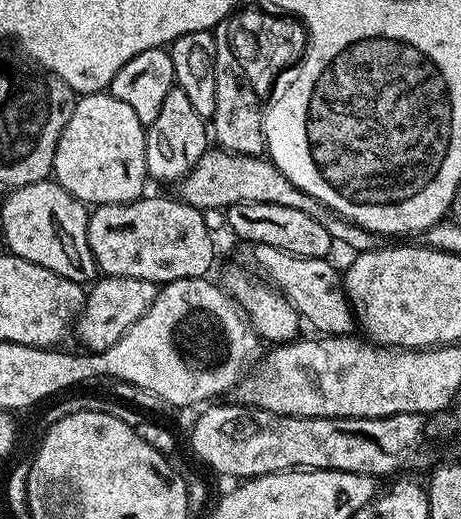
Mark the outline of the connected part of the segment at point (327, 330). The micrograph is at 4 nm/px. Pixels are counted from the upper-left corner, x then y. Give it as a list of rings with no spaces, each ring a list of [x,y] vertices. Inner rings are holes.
[[[265,244],[251,249],[256,264],[265,272],[267,283],[276,288],[296,308],[296,313],[325,336],[346,336],[353,331],[354,313],[348,296],[344,293],[341,273],[331,264],[331,259],[290,254]]]

